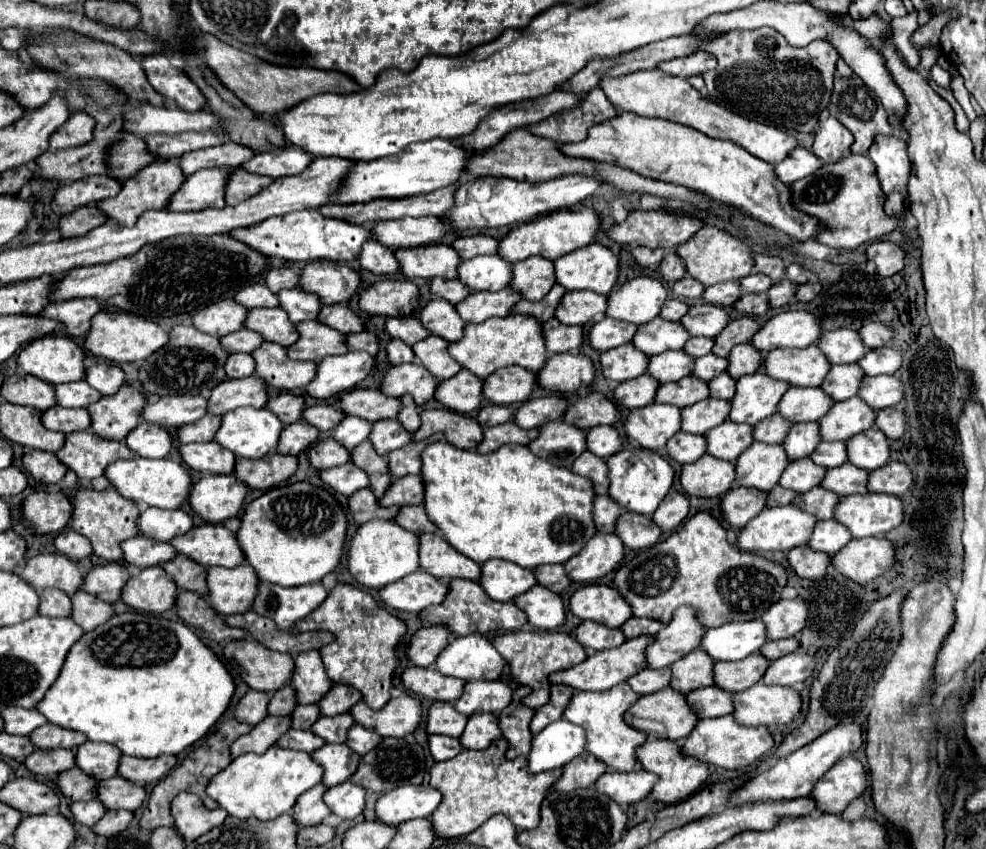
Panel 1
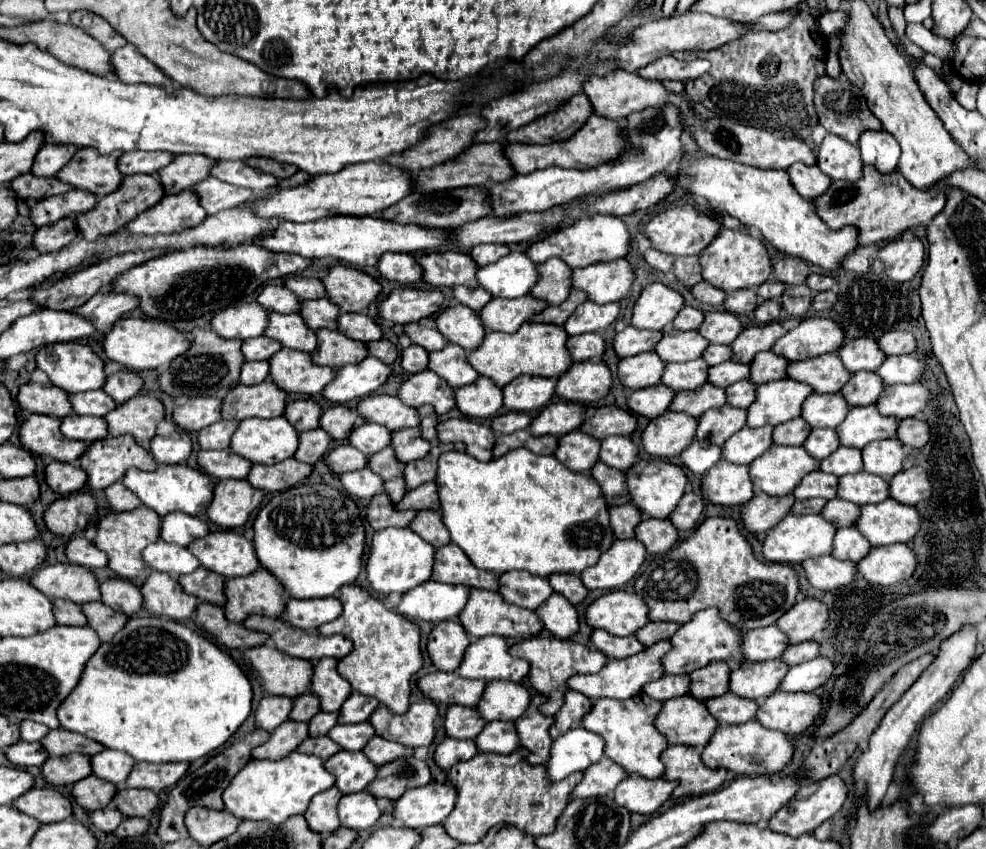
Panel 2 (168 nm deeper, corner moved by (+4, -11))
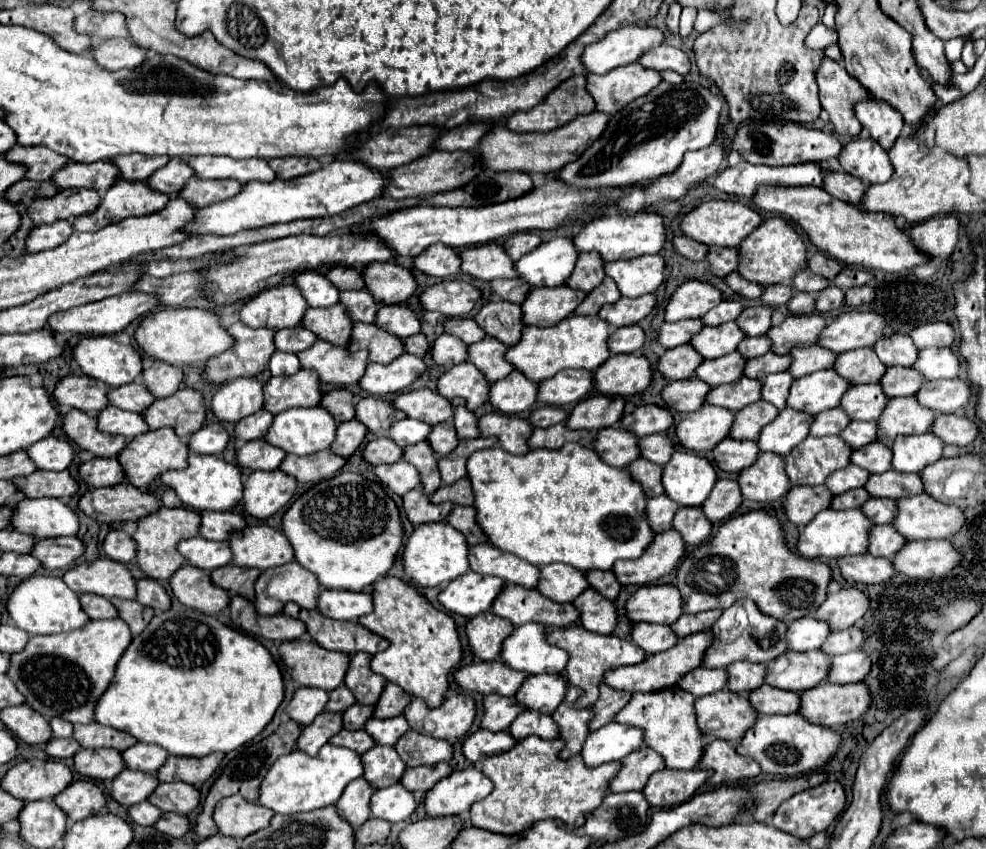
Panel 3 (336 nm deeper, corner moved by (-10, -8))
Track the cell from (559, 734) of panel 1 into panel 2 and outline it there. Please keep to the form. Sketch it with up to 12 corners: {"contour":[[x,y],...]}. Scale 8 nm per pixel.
{"contour":[[585,728],[553,740],[547,778],[563,780],[601,760],[603,740]]}

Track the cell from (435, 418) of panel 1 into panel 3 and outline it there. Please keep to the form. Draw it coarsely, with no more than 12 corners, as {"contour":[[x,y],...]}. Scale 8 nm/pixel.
{"contour":[[489,413],[479,419],[481,437],[499,437],[513,455],[529,451],[525,417]]}

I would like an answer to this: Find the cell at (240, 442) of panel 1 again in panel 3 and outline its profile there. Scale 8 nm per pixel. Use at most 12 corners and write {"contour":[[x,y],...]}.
{"contour":[[323,407],[275,415],[265,441],[287,453],[329,449],[337,421]]}

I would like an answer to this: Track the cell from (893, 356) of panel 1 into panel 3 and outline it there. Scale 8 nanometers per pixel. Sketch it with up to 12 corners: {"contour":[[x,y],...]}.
{"contour":[[929,347],[913,365],[925,379],[955,379],[961,359]]}

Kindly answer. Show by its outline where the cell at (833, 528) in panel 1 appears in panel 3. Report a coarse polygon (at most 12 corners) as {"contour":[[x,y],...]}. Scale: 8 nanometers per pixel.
{"contour":[[875,525],[869,553],[893,557],[907,539],[893,525]]}

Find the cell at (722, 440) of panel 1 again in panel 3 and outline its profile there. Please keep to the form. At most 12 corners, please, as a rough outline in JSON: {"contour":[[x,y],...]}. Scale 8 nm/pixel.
{"contour":[[783,409],[757,439],[759,449],[787,455],[815,415]]}

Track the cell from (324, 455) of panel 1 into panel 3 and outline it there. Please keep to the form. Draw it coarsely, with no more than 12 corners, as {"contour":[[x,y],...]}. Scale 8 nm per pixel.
{"contour":[[389,437],[373,439],[363,451],[367,461],[395,463],[403,457]]}

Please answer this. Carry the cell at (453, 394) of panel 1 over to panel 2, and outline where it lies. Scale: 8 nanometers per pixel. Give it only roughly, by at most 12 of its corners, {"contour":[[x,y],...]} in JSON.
{"contour":[[479,376],[455,390],[455,408],[489,418],[501,408],[501,388]]}

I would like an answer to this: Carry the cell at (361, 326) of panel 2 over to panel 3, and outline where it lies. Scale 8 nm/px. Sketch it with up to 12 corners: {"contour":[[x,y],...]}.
{"contour":[[383,305],[377,325],[401,339],[421,331],[421,319],[405,305]]}

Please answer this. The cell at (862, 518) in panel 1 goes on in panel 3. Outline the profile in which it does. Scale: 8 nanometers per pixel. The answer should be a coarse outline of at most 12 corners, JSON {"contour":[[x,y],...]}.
{"contour":[[927,493],[899,499],[895,529],[949,539],[965,513]]}

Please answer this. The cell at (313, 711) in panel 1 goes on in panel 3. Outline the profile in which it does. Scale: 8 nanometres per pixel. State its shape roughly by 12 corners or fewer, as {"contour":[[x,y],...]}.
{"contour":[[353,705],[343,713],[345,729],[363,729],[375,705]]}

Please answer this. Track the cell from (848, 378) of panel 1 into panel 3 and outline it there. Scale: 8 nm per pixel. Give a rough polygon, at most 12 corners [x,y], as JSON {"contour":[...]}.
{"contour":[[889,367],[881,385],[889,397],[915,395],[923,375],[913,367]]}

